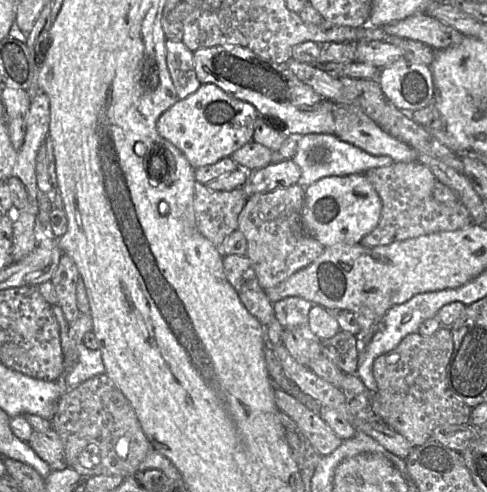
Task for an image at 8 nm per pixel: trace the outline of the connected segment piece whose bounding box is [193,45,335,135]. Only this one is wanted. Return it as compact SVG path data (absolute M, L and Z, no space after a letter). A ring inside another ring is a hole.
M221 45L193 52L195 72L201 84L214 84L230 96L253 105L263 116L280 129L286 124L288 135L311 133L334 134L333 104L313 88L299 80L286 64L266 60L238 45Z

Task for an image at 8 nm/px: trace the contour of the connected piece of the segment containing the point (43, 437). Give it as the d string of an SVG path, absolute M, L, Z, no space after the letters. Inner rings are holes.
M53 429L48 431L34 430L28 445L48 464L51 470L59 471L68 467L62 441Z

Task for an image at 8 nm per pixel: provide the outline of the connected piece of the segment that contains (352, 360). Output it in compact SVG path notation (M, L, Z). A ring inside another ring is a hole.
M340 330L329 339L322 339L322 354L336 364L344 373L357 373L357 338Z

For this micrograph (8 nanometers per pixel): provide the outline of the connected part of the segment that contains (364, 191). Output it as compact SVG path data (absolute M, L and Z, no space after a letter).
M363 173L325 177L305 188L302 221L306 231L324 247L337 243L357 244L376 228L382 212L381 198Z

